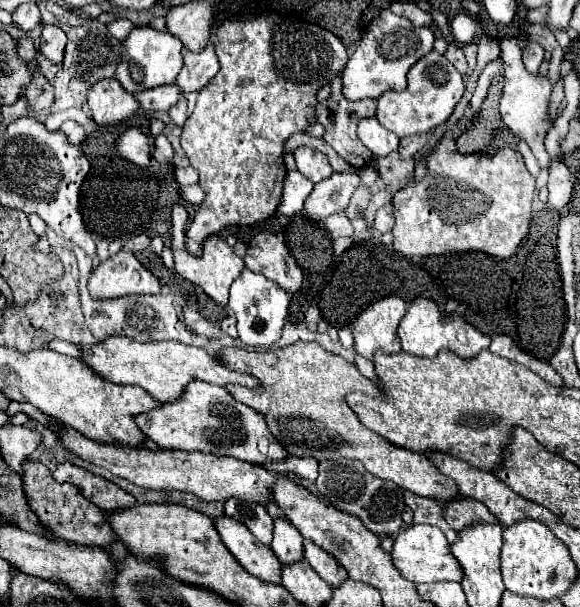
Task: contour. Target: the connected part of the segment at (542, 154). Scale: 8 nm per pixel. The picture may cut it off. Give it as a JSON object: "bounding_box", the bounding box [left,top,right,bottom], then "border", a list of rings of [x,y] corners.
{"bounding_box":[500,39,552,169],"border":[[[504,39],[502,41],[502,59],[504,59],[504,65],[506,65],[506,71],[504,71],[504,91],[502,91],[502,97],[500,97],[500,115],[502,115],[502,121],[518,135],[522,137],[534,157],[538,159],[540,163],[540,169],[548,169],[548,153],[544,149],[544,137],[552,125],[552,121],[548,119],[548,101],[550,101],[550,81],[546,77],[540,77],[540,75],[534,75],[530,77],[530,73],[526,73],[524,69],[524,63],[522,63],[522,51],[518,49],[516,45],[516,39]]]}

